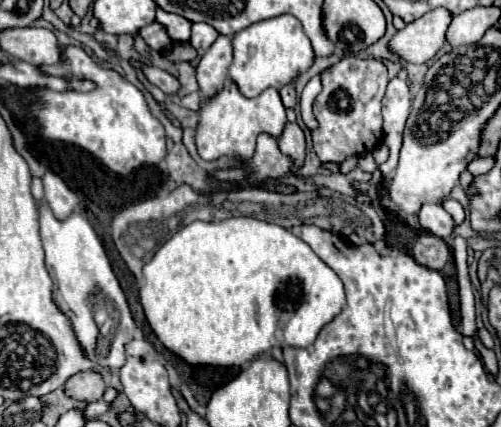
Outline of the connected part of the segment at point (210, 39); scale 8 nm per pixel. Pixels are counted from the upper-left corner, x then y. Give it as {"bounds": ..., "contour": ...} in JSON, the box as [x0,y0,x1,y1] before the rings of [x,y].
{"bounds":[189,23,219,51],"contour":[[[193,23],[189,45],[195,47],[197,51],[199,49],[205,51],[207,47],[211,47],[211,43],[215,43],[217,37],[219,37],[219,33],[213,27],[207,27],[207,23]]]}

